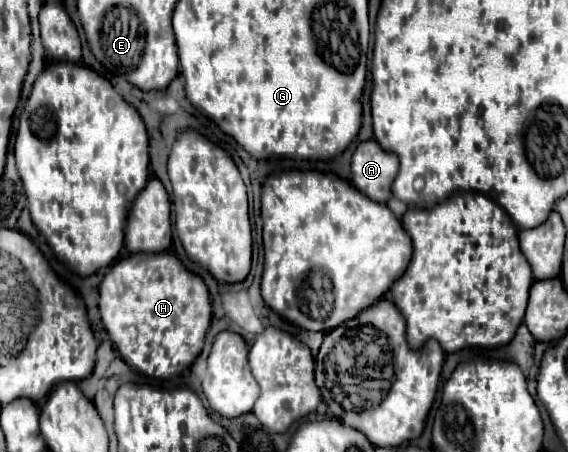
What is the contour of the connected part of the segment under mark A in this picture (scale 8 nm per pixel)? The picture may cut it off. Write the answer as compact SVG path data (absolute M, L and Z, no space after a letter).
M363 141L351 159L351 183L373 201L387 203L391 197L391 181L399 169L399 159L379 147L377 141Z

